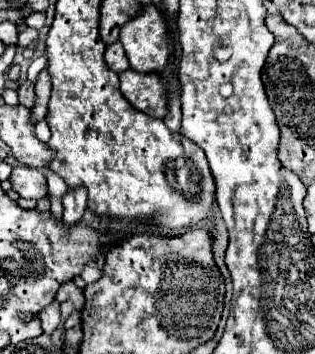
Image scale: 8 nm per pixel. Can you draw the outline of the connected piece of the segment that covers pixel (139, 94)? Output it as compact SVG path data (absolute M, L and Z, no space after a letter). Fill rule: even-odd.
M127 69L119 73L121 93L129 99L133 107L151 115L165 117L167 115L167 99L165 87L157 73L137 73L135 69Z

